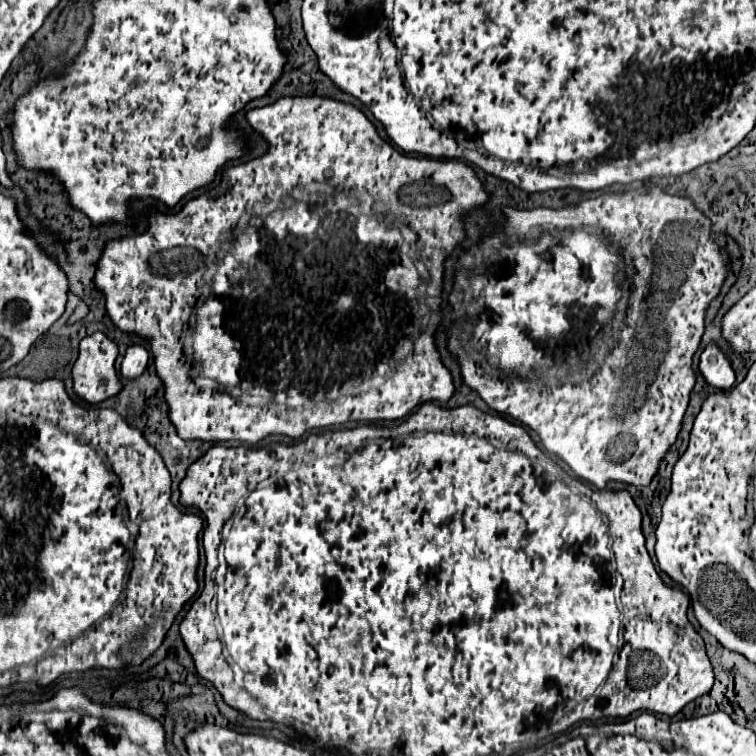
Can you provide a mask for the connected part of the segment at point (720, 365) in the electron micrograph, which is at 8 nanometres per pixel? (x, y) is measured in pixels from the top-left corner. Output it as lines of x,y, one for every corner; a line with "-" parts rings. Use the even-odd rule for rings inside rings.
712,342
706,346
706,350
700,356
700,372
706,378
708,384
720,388
720,390
730,390
730,386
736,380
734,368
730,358
722,352
722,348

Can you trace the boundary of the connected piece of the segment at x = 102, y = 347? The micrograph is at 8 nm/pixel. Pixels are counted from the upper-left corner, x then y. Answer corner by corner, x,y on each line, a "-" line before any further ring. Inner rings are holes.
96,332
80,342
80,354
72,370
76,394
90,402
102,402
122,390
122,382
114,370
118,346
106,334

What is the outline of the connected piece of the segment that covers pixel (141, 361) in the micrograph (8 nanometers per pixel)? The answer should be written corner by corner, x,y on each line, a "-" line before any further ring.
140,344
130,346
126,350
124,360
122,360
122,370
120,370
122,376
124,378
138,378
146,368
148,358
150,358
150,354
148,354
148,350
144,346
140,346

